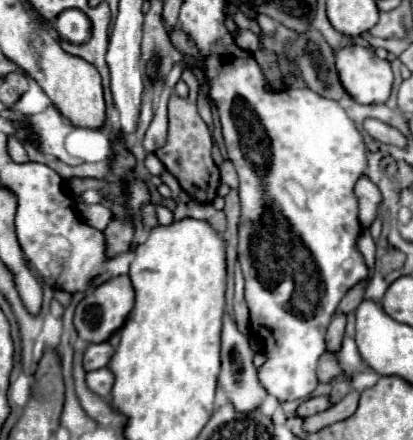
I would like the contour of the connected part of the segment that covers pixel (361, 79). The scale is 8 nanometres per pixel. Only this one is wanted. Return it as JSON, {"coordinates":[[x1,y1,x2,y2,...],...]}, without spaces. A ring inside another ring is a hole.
{"coordinates":[[346,45,336,53,336,69,344,89,364,105,386,103,392,91,392,69,370,47]]}

